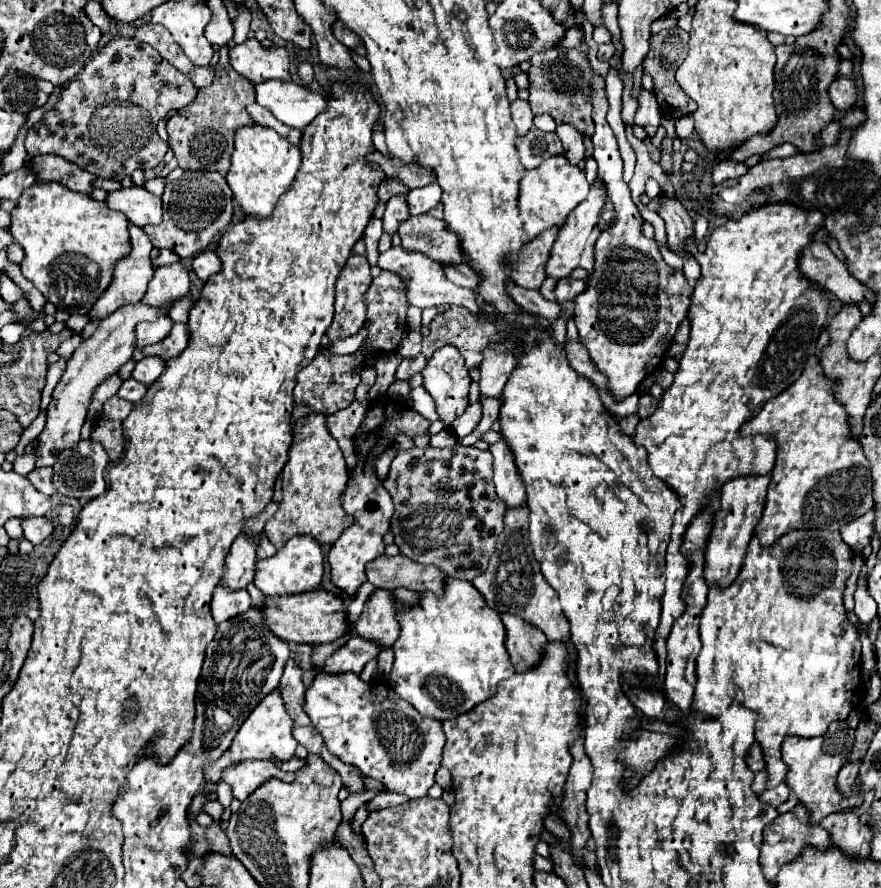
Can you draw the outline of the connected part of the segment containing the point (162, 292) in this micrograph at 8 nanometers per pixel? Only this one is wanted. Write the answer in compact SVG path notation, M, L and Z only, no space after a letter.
M181 262L155 268L155 274L149 282L147 294L143 296L143 304L151 308L167 306L185 298L189 292L189 272Z

